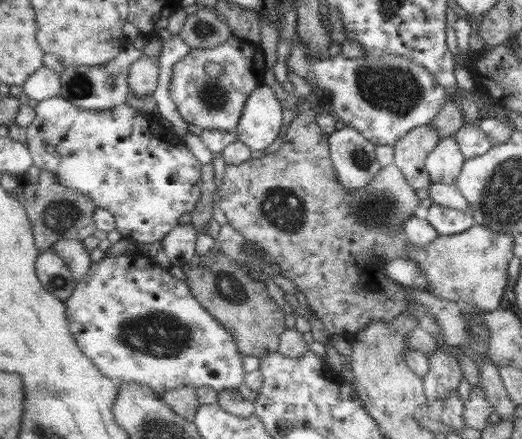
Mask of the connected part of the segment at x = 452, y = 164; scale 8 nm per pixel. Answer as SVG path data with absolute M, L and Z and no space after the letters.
M453 136L441 138L424 160L424 168L432 183L452 185L465 161Z

